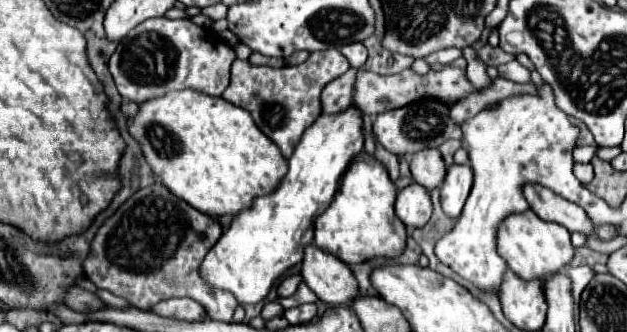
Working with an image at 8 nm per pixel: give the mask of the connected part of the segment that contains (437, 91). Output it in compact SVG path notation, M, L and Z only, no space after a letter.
M445 65L441 71L429 71L425 75L415 73L413 69L407 69L399 75L381 77L371 71L359 71L357 83L355 83L355 105L367 113L367 115L379 115L391 109L399 109L403 105L411 105L411 101L419 101L419 97L435 97L435 101L445 101L445 105L453 105L459 101L459 97L467 97L467 93L475 93L475 87L465 75L465 69L455 69L453 65Z

